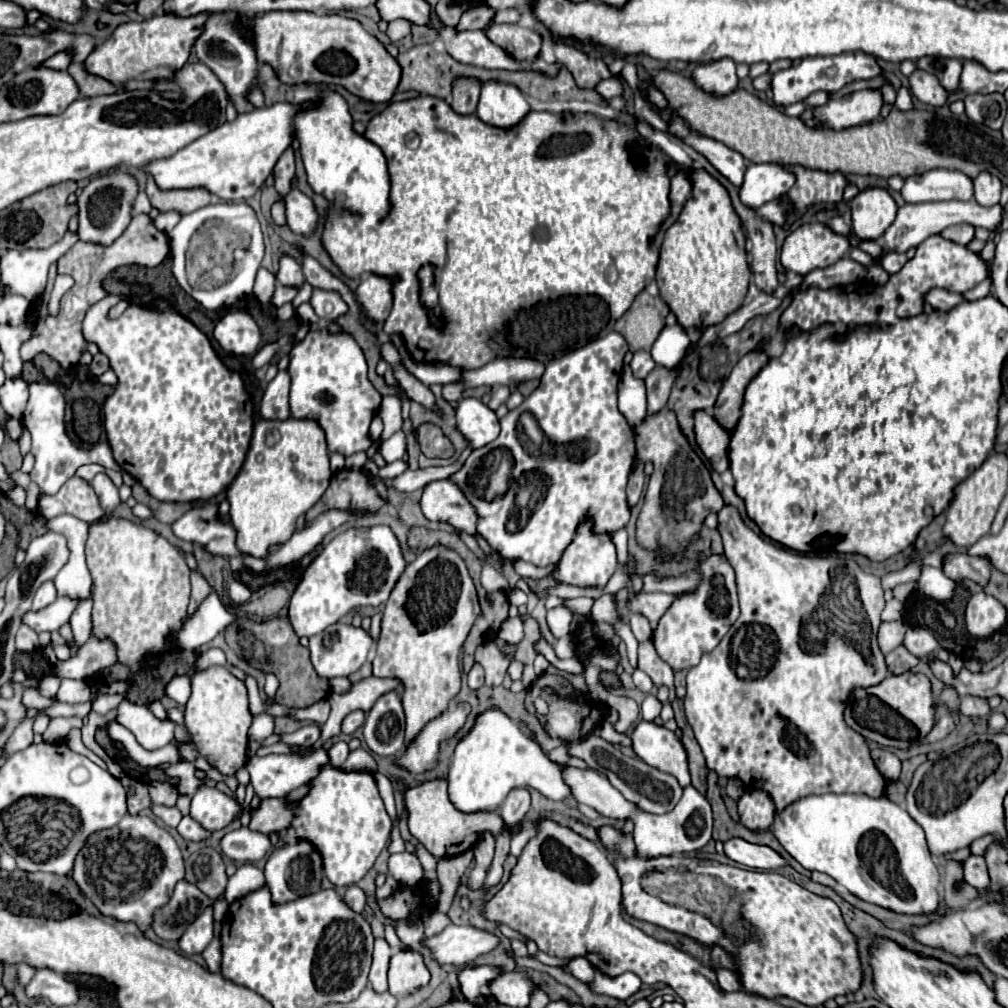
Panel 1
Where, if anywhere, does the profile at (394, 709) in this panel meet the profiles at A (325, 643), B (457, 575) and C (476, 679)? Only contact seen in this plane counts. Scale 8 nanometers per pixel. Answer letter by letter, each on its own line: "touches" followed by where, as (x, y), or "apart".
A: apart
B: touches (404, 719)
C: apart

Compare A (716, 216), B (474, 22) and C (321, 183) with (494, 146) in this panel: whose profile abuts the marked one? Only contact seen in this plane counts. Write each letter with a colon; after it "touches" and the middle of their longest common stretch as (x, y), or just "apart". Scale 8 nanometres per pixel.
A: touches (657, 263)
B: apart
C: touches (389, 177)

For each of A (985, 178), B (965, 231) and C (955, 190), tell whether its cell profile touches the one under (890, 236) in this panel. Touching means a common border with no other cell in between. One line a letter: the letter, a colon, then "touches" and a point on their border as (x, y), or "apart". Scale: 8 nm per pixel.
A: touches (985, 205)
B: touches (957, 224)
C: touches (939, 201)

